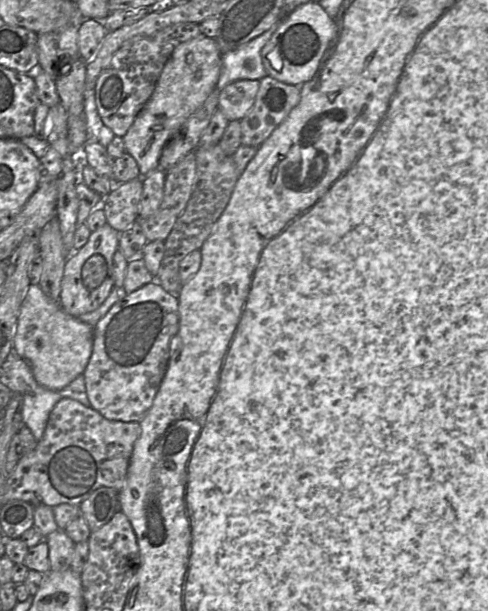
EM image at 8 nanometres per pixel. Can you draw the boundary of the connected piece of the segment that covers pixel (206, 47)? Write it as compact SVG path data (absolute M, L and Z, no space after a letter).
M202 33L180 43L171 53L155 89L122 137L126 152L136 161L140 175L159 168L163 147L183 123L195 113L216 88L221 71L222 53L214 38Z

